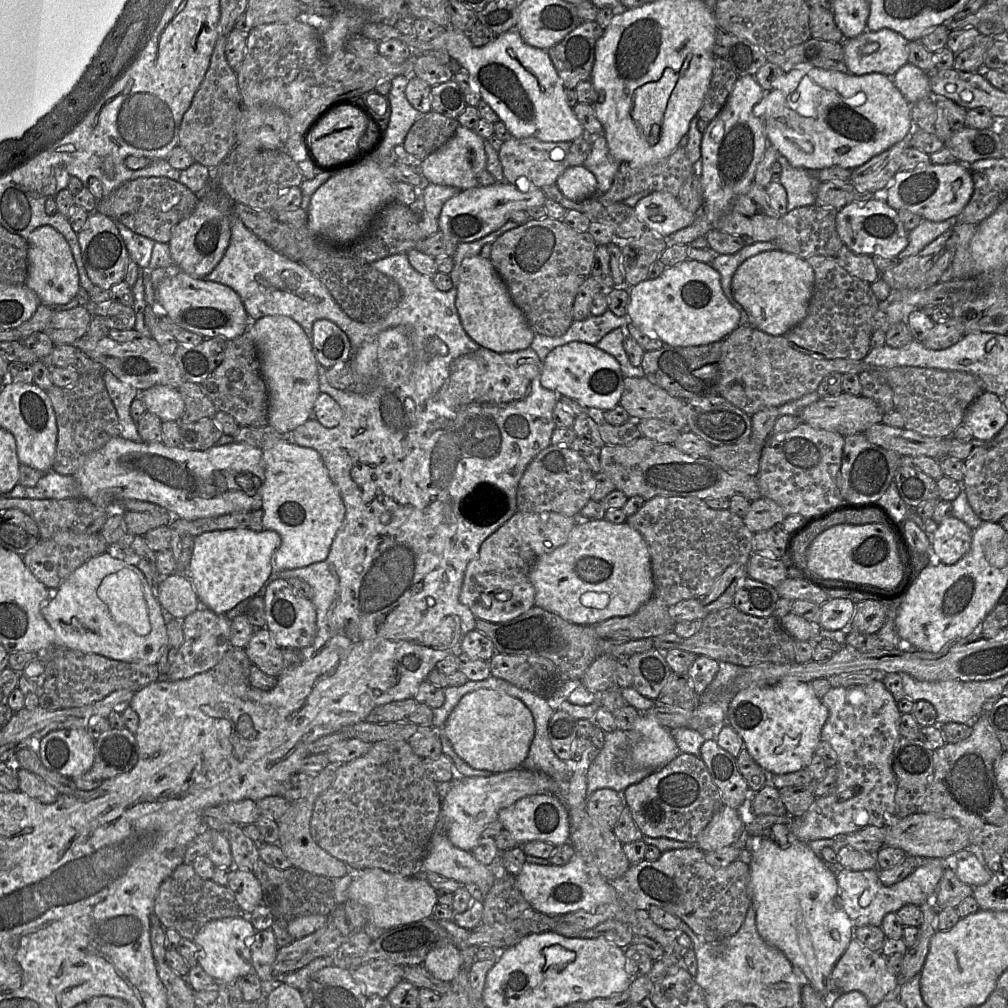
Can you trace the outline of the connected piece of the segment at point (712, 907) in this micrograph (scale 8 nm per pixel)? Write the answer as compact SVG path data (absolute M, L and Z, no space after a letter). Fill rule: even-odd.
M698 846L669 850L663 852L656 861L643 860L633 864L623 876L609 882L621 901L629 908L647 911L650 907L657 906L680 918L696 935L709 943L723 942L734 935L740 929L752 905L749 865L738 859L727 867L714 868L707 863L705 852Z

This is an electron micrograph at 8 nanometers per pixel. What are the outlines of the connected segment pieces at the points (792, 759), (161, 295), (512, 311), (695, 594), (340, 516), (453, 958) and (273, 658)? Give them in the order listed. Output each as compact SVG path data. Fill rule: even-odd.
M797 680L743 689L735 692L728 701L728 725L739 734L744 748L768 774L806 769L815 755L827 718L828 708L809 683Z
M176 268L156 288L157 309L164 310L170 320L204 338L223 337L232 340L248 329L249 316L240 296L229 286L196 278Z
M481 255L463 259L455 305L465 332L480 346L501 353L530 347L535 333L511 299L490 259Z
M655 496L646 500L626 523L646 541L655 585L654 596L669 607L692 598L702 599L717 578L735 563L747 565L754 533L729 509L712 509L691 496Z
M289 435L271 446L264 446L262 451L265 468L261 504L262 524L264 529L273 530L281 537L281 544L273 556L273 570L300 568L324 561L345 519L345 505L321 455L313 448L297 445Z
M439 942L428 952L423 967L435 978L451 982L462 968L461 951L451 942Z
M257 628L245 648L252 664L269 676L277 677L286 667L280 648L267 628Z

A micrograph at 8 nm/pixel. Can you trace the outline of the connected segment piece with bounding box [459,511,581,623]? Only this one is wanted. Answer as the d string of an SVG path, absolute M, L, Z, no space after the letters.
M517 511L507 522L487 537L480 546L476 556L467 564L459 594L459 601L465 605L476 619L491 623L508 622L527 612L535 604L535 588L530 581L530 572L536 560L564 545L580 522L579 517L568 517L556 512L522 512Z

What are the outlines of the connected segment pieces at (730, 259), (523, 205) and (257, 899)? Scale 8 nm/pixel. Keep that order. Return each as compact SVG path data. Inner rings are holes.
M774 241L767 242L755 242L750 245L745 245L741 250L735 254L721 254L716 256L716 258L710 264L715 270L720 273L721 276L721 286L723 292L728 299L728 301L739 311L740 313L740 323L739 325L749 325L749 317L747 313L747 320L743 321L744 313L742 308L735 302L735 298L732 293L732 278L734 273L740 267L740 265L747 259L763 253L765 251L779 250Z
M507 182L477 185L459 191L444 203L438 217L439 230L458 243L476 241L503 226L509 220L511 212L543 206L545 200L544 192L537 187L522 192Z
M230 868L227 886L243 910L243 917L251 914L262 903L261 885L252 871Z

